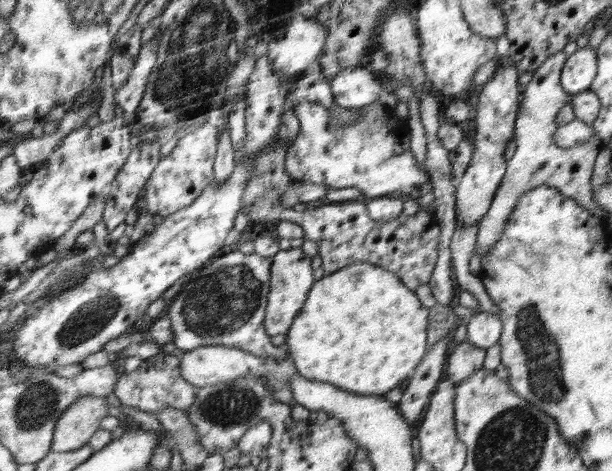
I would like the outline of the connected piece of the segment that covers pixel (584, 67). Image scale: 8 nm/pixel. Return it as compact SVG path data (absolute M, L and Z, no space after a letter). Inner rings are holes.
M580 45L562 70L561 84L571 95L588 91L596 73L596 50Z

